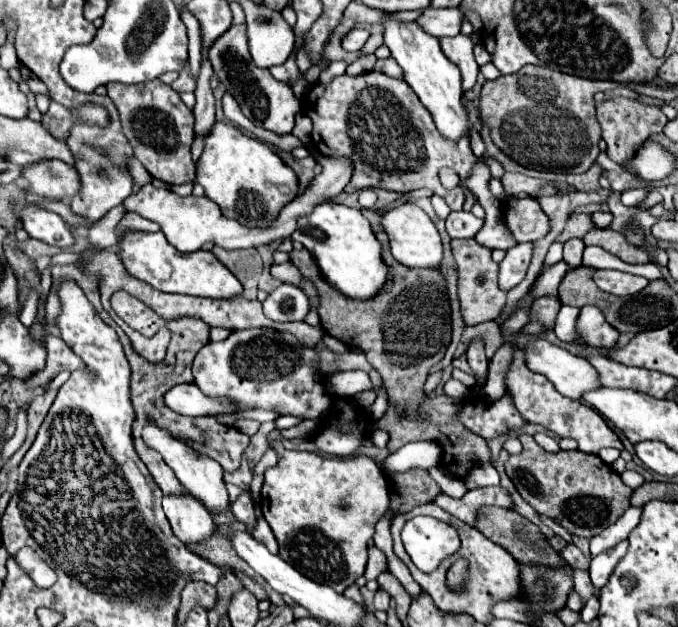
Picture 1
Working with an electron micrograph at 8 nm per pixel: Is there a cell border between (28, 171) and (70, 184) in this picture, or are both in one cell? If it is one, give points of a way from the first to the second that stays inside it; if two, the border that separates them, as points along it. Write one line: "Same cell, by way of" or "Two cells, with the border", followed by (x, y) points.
Same cell, by way of (49, 184)

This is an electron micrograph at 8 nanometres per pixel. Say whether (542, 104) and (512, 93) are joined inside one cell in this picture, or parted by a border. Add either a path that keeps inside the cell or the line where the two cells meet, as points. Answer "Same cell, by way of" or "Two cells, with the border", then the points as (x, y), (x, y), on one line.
Same cell, by way of (512, 95)

